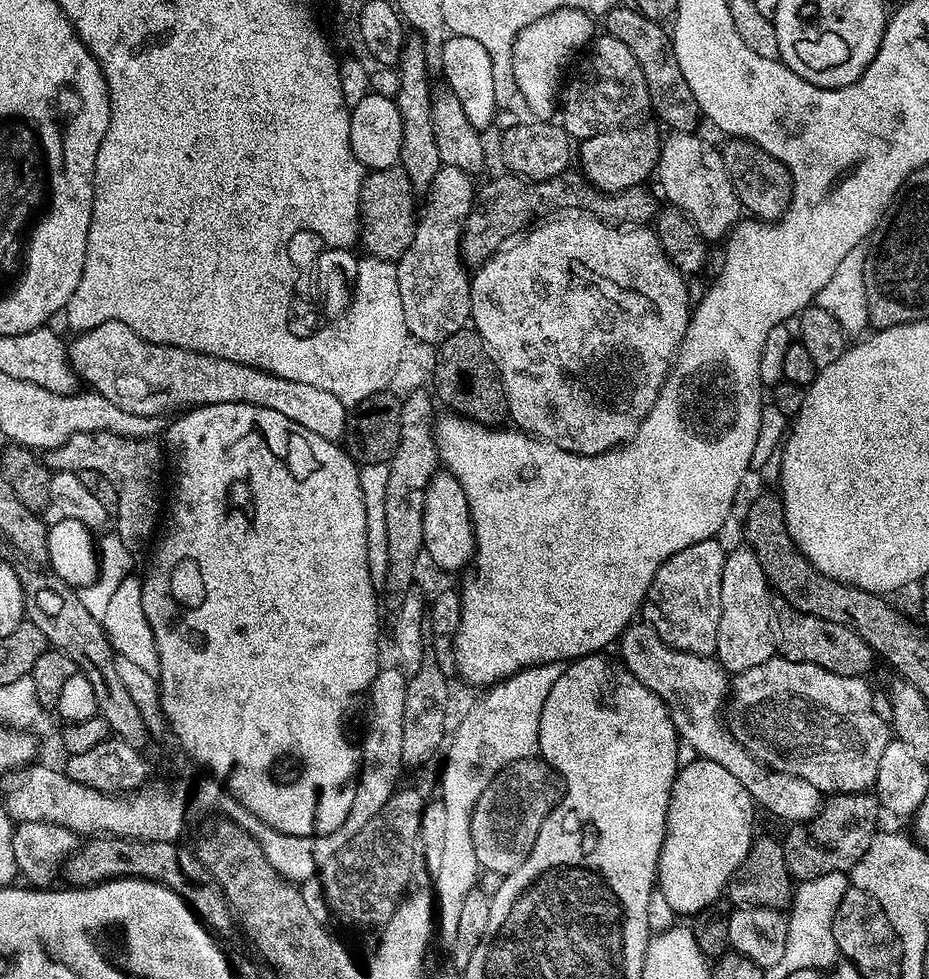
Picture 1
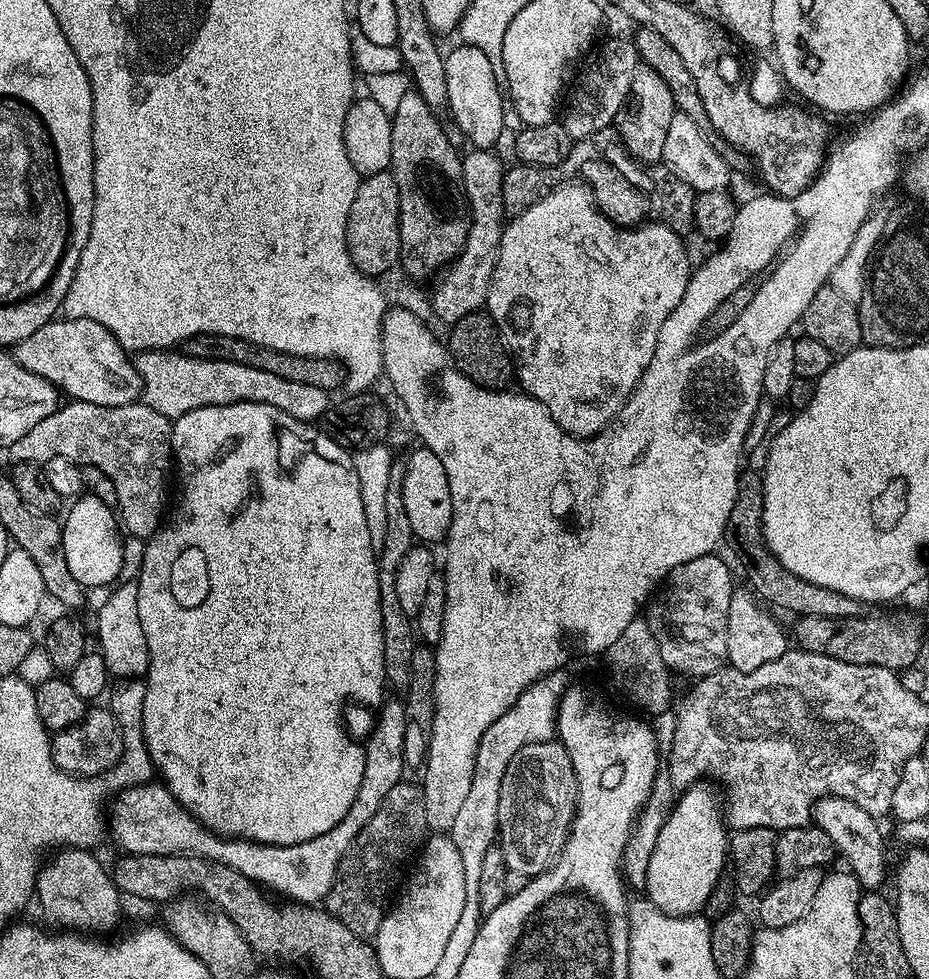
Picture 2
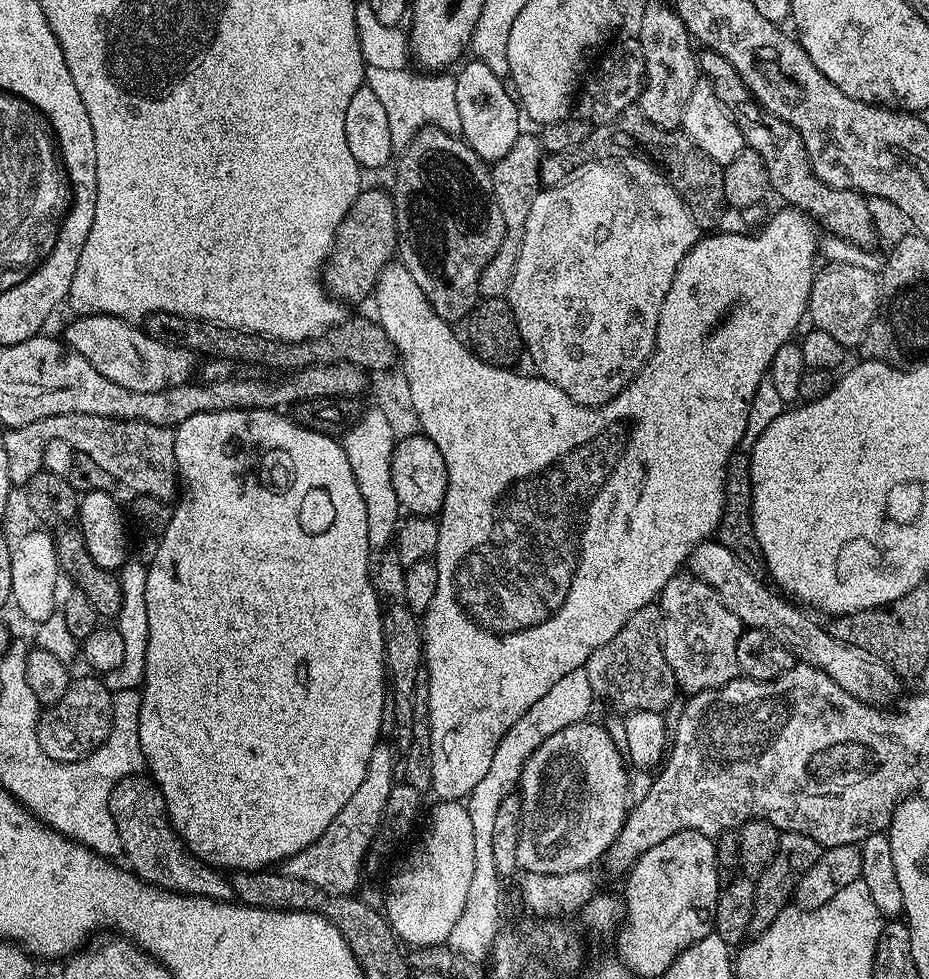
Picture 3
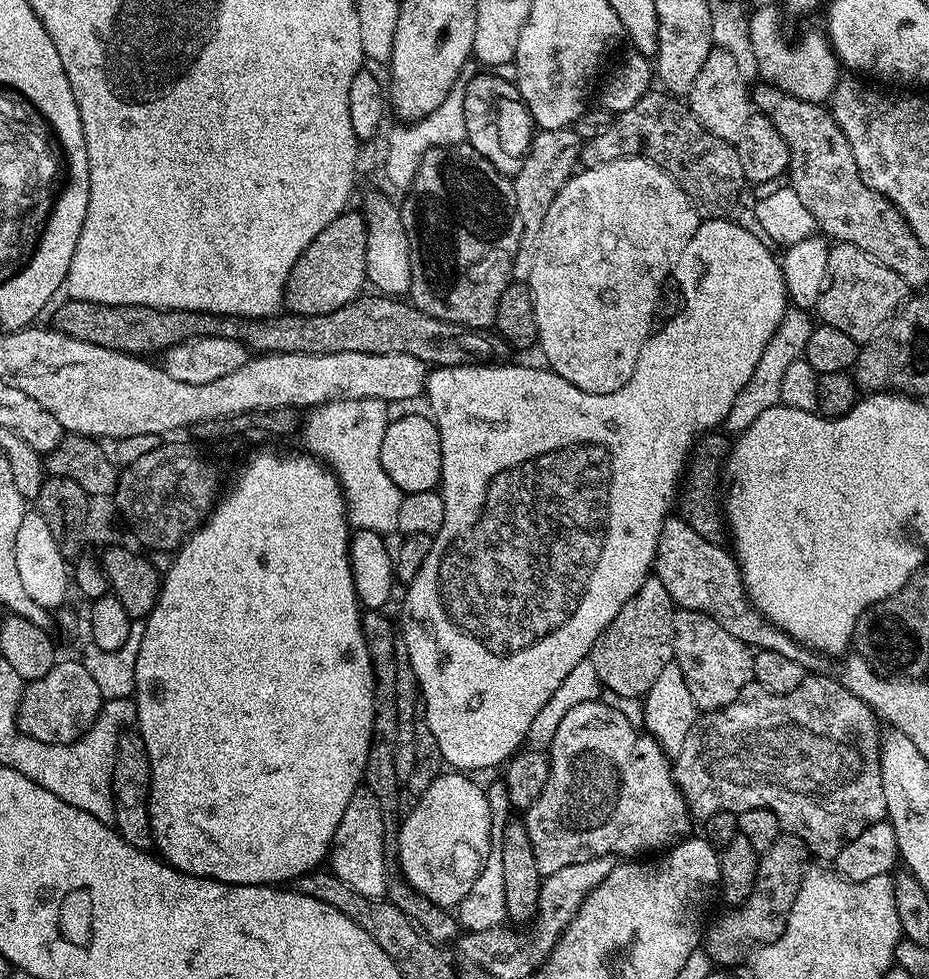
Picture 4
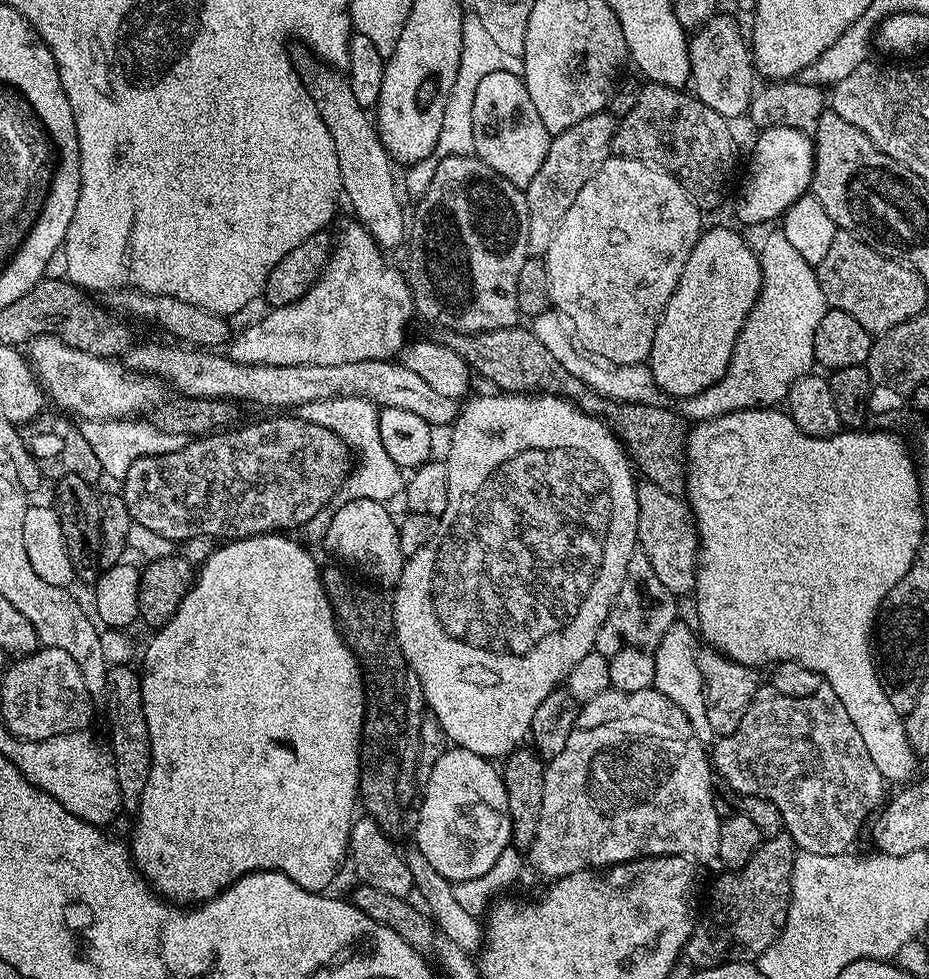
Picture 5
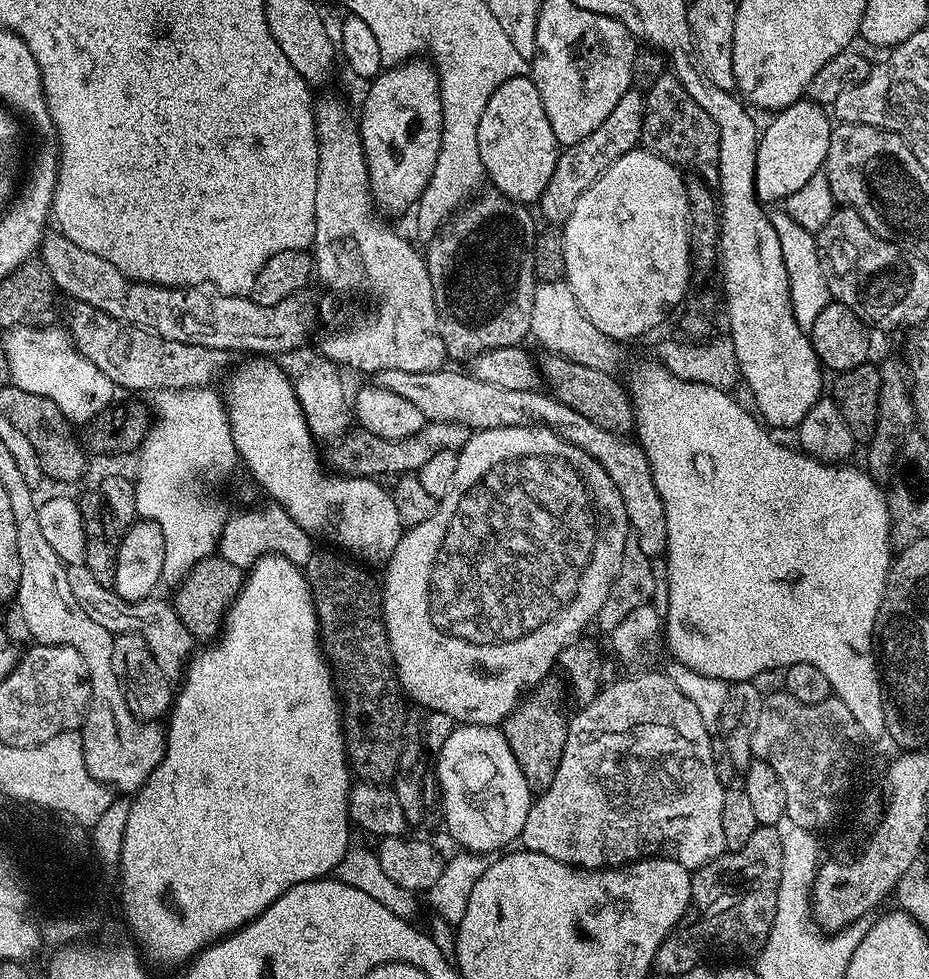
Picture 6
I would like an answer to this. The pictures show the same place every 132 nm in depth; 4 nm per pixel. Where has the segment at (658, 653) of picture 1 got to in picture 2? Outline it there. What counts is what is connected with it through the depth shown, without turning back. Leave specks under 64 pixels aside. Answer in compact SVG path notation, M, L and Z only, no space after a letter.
M827 796L821 800L816 801L812 808L812 819L815 827L823 835L829 836L832 840L833 849L837 853L844 855L844 860L847 867L850 869L856 881L859 882L861 889L864 890L880 890L883 889L884 879L889 879L890 870L888 874L888 848L884 845L884 832L880 829L881 821L877 817L871 816L866 810L862 810L862 806L858 806L854 802L850 802L846 798L838 798L837 796Z

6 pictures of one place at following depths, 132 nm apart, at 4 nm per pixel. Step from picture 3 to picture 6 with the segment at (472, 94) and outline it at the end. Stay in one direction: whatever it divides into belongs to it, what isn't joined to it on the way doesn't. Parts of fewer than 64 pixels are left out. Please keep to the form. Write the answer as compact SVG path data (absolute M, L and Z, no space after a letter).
M509 75L508 80L502 82L502 86L498 86L498 90L494 90L494 94L490 94L490 102L486 102L486 110L482 110L482 122L478 122L478 154L482 158L485 177L490 181L490 184L492 180L491 187L495 191L502 193L506 198L510 198L515 204L532 206L539 201L540 195L546 190L546 186L550 182L550 174L554 174L554 166L561 154L561 149L554 138L554 130L550 130L550 118L546 118L546 106L542 106L542 94L538 94L538 86L532 81L531 75Z

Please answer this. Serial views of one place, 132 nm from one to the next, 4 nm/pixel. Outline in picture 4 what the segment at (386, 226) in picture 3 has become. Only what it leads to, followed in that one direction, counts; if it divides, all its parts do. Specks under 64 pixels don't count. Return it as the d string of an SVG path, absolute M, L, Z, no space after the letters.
M359 211L341 212L318 238L302 250L298 262L290 270L290 278L284 287L283 307L298 316L330 314L365 291L368 271L366 270L366 222Z

